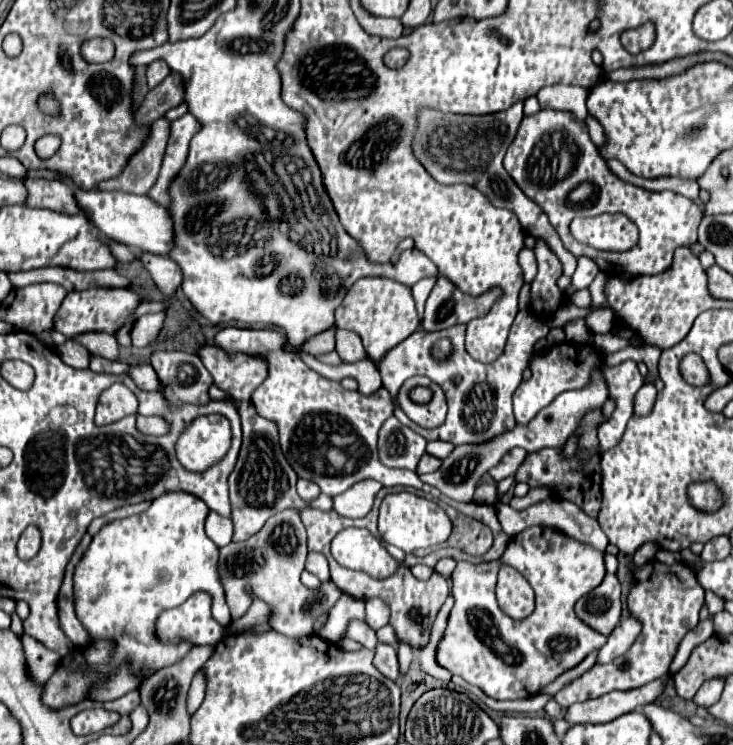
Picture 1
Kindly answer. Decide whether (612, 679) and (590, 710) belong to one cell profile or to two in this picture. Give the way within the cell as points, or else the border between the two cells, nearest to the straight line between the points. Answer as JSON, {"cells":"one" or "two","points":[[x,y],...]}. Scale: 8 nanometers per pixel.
{"cells":"two","points":[[564,709],[570,708],[573,704],[579,702],[601,697],[610,693],[610,691],[628,691],[628,689],[635,689],[668,676]]}

